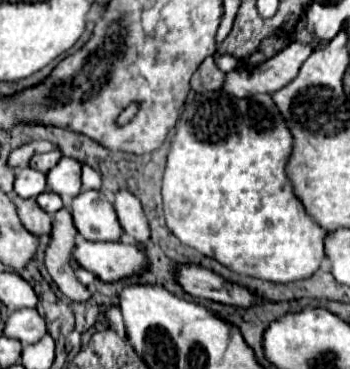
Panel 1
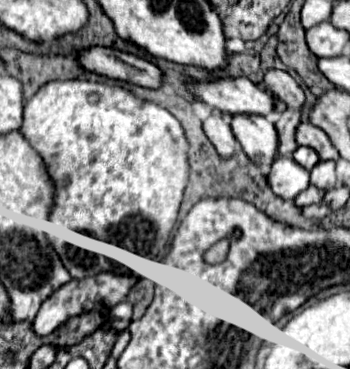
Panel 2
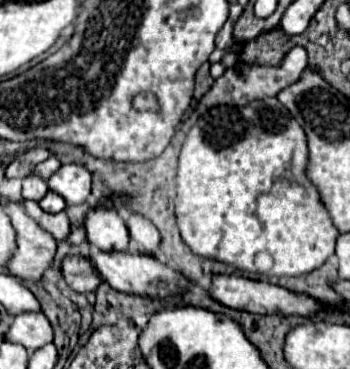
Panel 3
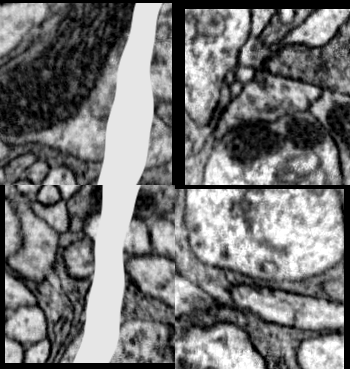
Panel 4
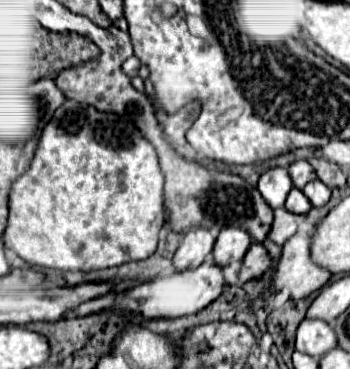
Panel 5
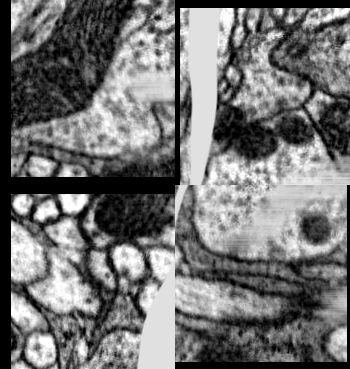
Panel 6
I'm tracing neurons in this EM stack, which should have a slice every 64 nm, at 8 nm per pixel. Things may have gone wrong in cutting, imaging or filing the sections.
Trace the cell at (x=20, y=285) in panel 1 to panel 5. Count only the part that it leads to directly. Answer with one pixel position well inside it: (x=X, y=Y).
(x=347, y=290)

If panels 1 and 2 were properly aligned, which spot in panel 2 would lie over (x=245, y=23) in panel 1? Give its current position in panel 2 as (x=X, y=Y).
(x=97, y=354)

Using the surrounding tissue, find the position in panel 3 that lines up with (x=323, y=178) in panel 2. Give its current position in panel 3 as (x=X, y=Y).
(x=33, y=182)

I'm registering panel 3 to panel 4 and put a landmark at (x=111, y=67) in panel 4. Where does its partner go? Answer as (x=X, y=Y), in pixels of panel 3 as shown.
(x=129, y=68)

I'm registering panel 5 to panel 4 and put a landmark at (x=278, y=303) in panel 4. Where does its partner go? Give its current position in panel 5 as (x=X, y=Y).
(x=78, y=296)

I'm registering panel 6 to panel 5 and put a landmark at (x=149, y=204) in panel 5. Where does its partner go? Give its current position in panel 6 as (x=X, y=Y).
(x=200, y=197)

